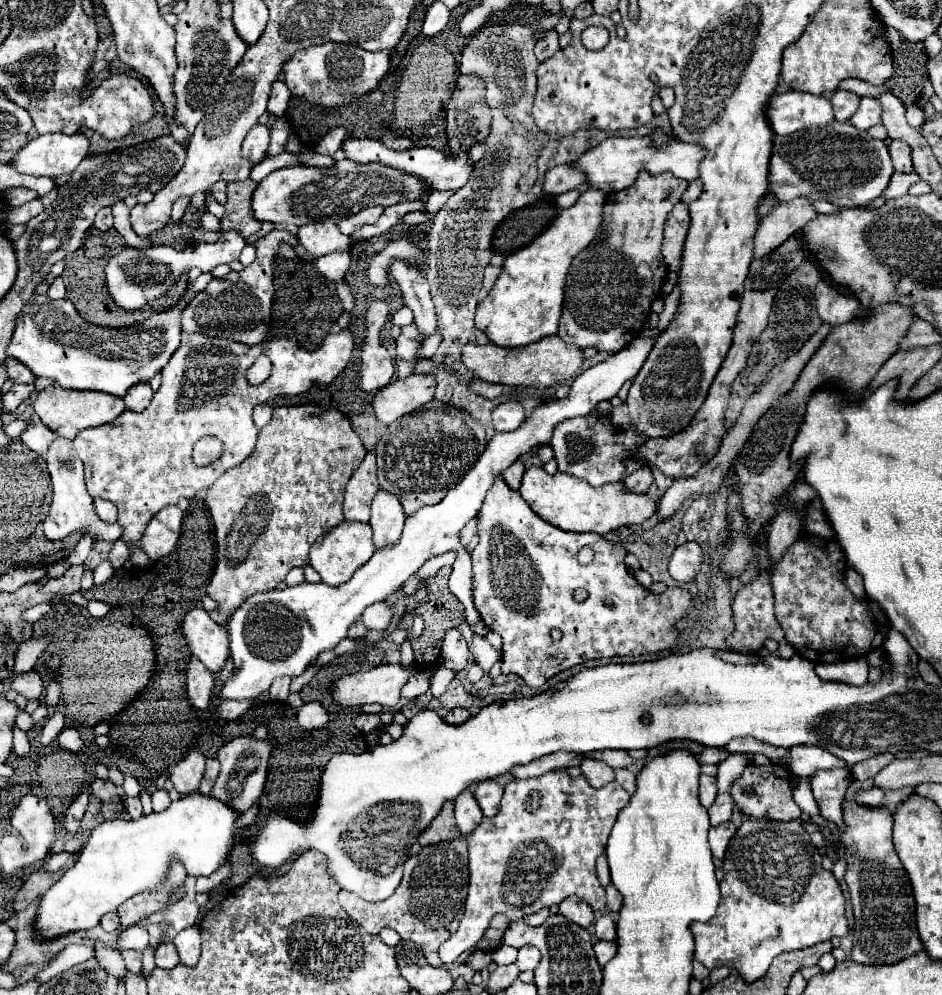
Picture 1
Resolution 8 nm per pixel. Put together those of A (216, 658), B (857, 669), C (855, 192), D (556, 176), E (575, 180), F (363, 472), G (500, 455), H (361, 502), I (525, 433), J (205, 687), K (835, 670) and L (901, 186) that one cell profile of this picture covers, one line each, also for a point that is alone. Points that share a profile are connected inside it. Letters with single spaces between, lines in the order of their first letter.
A
B K
C
D E
F H
G I
J
L

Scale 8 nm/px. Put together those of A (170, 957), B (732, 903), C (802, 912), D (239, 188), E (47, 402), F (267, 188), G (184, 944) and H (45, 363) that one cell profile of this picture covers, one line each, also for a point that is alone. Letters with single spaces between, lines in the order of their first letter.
A
B C
D
E
F
G
H

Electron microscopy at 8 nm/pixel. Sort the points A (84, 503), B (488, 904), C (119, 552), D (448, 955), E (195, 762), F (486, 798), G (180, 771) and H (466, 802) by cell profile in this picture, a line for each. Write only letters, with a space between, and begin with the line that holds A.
A
B D
C
E G
F
H

